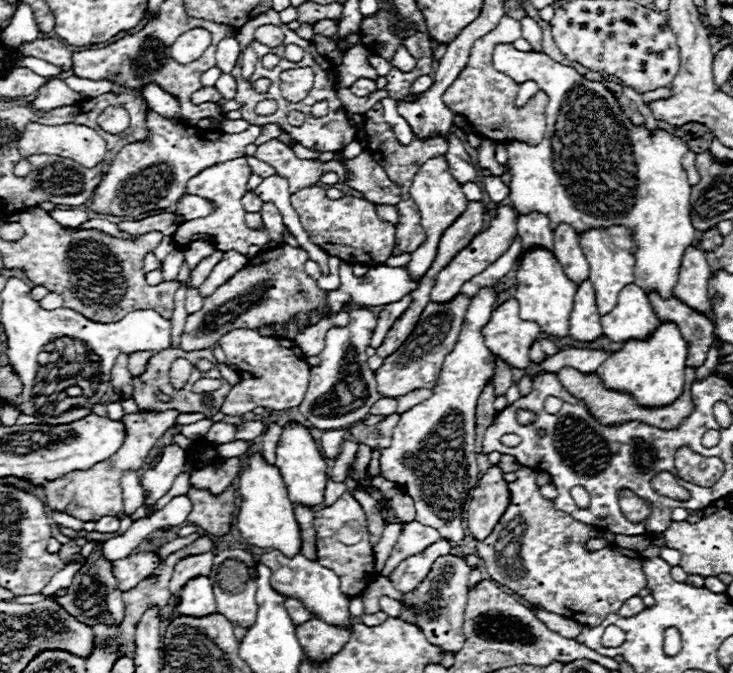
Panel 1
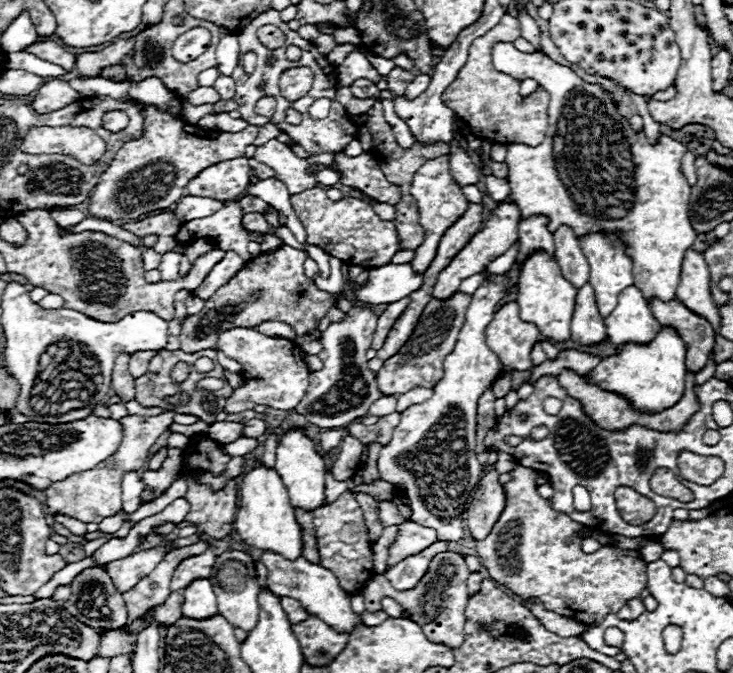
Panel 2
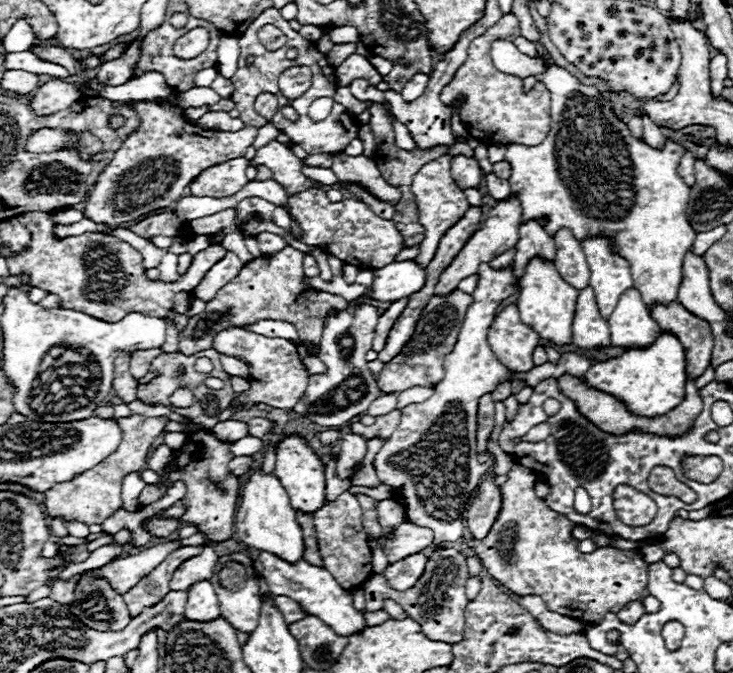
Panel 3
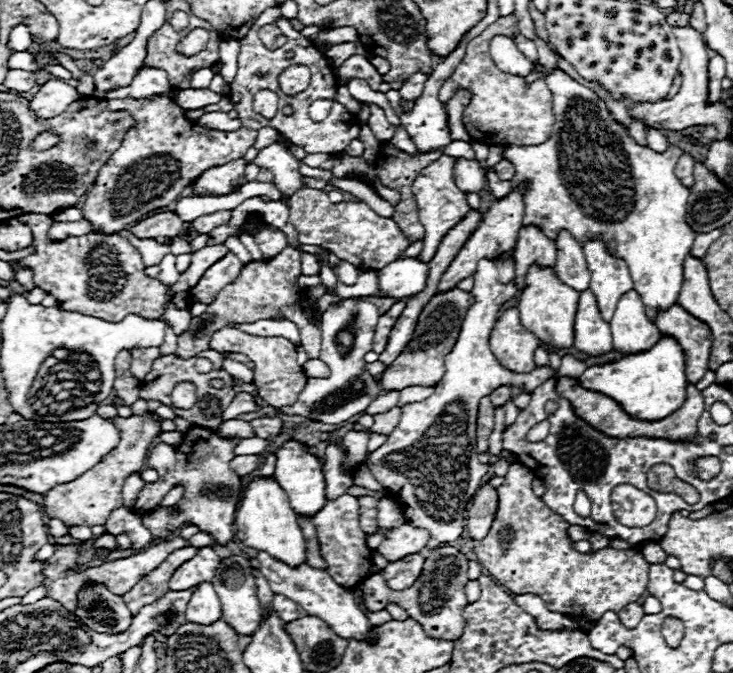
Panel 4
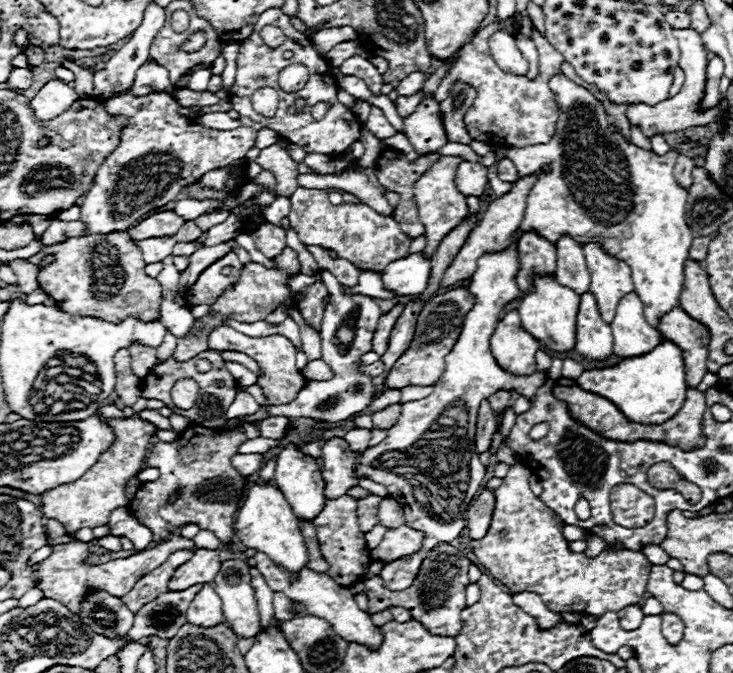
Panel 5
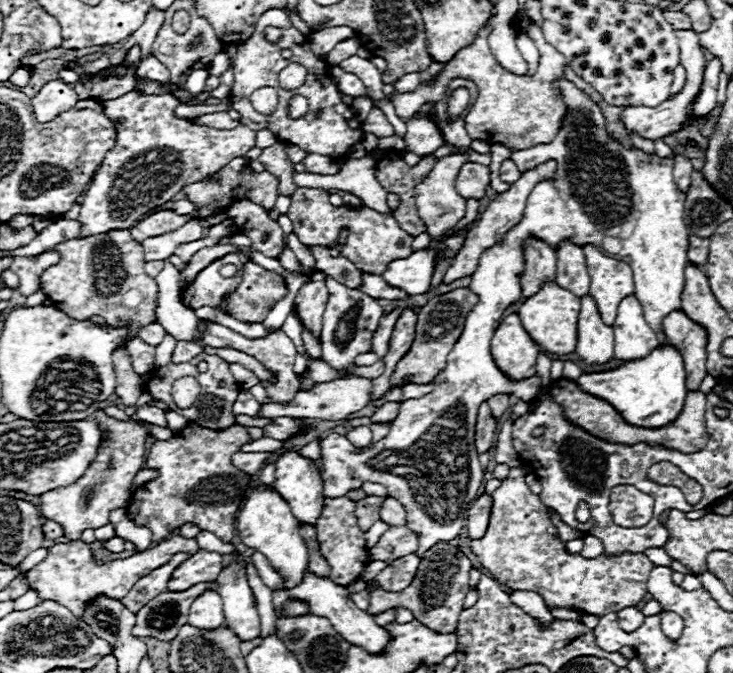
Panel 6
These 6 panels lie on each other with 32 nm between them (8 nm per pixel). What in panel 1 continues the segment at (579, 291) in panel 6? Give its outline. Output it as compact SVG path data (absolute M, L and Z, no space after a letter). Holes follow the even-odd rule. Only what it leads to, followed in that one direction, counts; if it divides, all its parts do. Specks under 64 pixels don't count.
M560 224L554 230L554 256L560 262L564 274L580 286L584 280L588 280L588 262L582 254L582 248L578 244L578 234L568 224Z

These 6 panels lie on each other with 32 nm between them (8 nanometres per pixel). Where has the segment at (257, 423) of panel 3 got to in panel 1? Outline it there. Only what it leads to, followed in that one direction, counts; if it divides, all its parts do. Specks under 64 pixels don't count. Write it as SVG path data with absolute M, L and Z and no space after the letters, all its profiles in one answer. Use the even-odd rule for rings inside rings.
M250 420L250 422L244 422L240 424L238 428L238 436L236 440L256 440L260 434L264 434L266 426L262 420Z

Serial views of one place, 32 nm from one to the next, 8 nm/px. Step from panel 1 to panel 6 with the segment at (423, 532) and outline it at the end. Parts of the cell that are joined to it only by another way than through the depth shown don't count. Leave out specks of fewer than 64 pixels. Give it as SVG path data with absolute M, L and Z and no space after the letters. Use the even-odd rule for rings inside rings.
M390 526L380 540L368 548L370 560L396 560L408 554L414 554L418 548L418 536L406 526Z

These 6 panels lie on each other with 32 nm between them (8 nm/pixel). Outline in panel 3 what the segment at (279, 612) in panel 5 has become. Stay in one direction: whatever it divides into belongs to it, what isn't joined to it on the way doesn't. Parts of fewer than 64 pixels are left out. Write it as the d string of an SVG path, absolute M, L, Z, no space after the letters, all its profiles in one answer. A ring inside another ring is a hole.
M276 596L274 604L280 608L284 620L290 624L290 620L300 620L302 616L306 616L306 612L300 608L298 602L294 602L292 598L284 598L284 596Z

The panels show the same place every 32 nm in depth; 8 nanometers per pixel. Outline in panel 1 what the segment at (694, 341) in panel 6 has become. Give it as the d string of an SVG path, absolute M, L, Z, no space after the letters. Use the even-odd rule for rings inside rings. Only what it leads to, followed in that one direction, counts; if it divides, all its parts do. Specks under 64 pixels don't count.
M650 294L650 304L660 322L674 322L680 328L680 334L688 344L686 364L692 368L702 366L714 342L712 322L674 296L670 300L662 300L658 294Z

